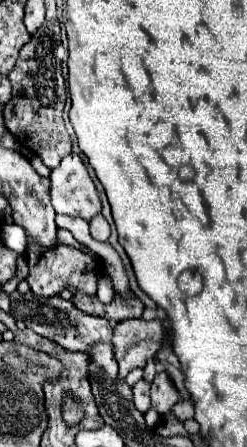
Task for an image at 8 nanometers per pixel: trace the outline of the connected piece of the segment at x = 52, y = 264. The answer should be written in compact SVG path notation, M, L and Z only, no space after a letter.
M29 238L27 240L25 258L27 258L27 266L29 266L27 282L29 282L31 292L35 296L57 296L69 284L77 286L79 292L95 296L97 280L101 276L99 268L103 268L103 264L91 252L83 252L83 250L77 250L77 248L71 248L71 246L63 246L63 244L57 244L53 248L45 248L39 242L35 242L33 238Z

